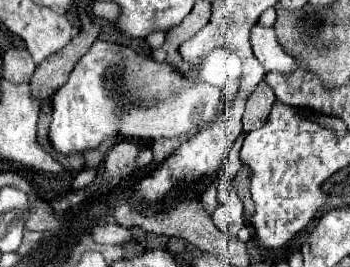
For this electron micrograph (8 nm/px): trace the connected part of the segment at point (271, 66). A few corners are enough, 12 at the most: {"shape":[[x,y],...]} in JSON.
{"shape":[[255,24],[251,44],[265,74],[287,78],[295,60],[281,48],[273,28]]}

